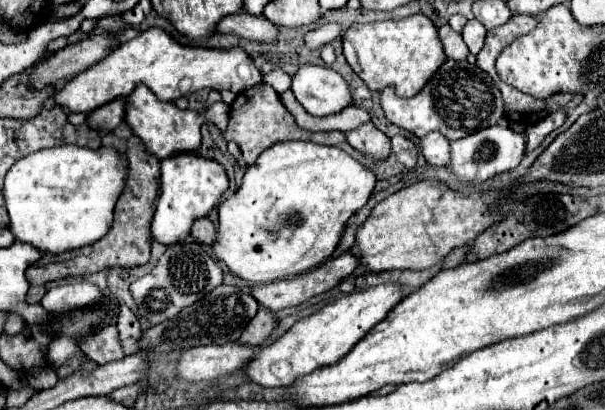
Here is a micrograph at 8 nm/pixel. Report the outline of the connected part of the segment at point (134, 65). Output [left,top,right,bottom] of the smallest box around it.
[53,29,261,115]

